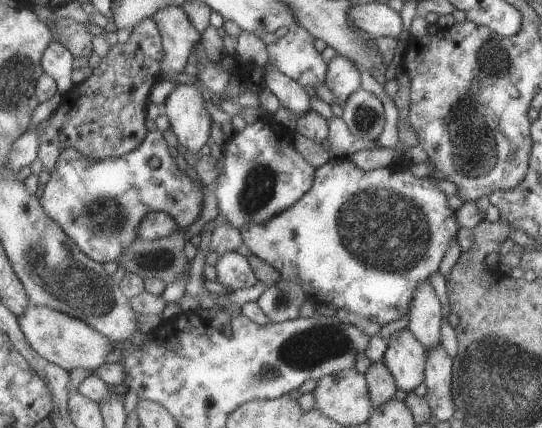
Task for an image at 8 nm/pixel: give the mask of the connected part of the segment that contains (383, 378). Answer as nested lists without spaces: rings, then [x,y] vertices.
[[[376,361],[372,365],[368,365],[366,373],[363,377],[367,386],[368,397],[373,407],[380,407],[386,401],[394,399],[397,388],[394,379],[383,365],[383,361]]]

